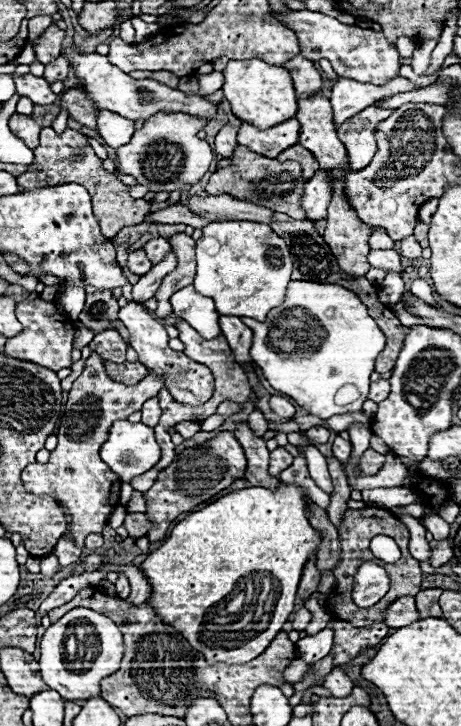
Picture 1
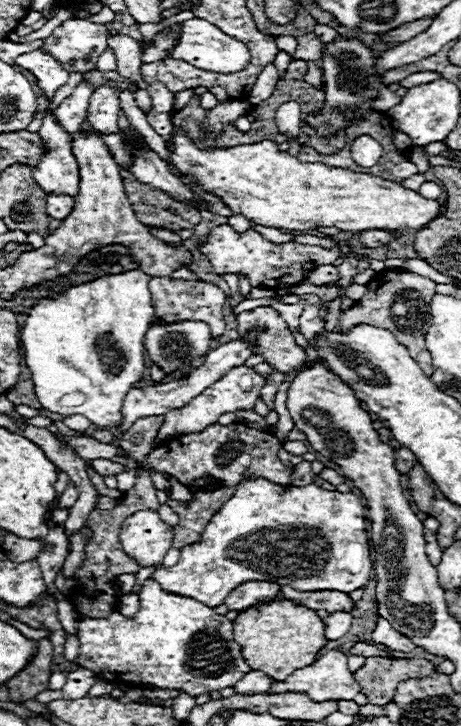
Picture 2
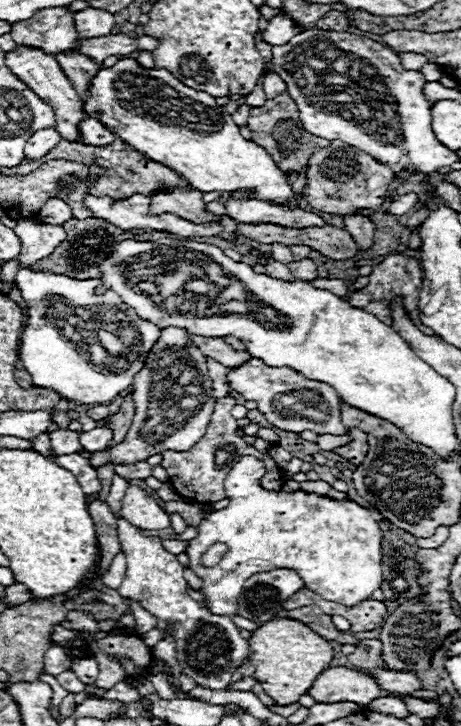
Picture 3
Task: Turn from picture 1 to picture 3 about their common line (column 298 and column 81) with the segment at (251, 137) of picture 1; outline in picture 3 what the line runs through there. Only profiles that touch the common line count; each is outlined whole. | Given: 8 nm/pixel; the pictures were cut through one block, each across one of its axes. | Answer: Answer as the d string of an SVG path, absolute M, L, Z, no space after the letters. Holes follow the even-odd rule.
M90 116L86 118L82 124L80 124L80 134L82 134L82 140L84 144L90 144L90 146L108 146L116 140L114 132L108 130L98 118Z

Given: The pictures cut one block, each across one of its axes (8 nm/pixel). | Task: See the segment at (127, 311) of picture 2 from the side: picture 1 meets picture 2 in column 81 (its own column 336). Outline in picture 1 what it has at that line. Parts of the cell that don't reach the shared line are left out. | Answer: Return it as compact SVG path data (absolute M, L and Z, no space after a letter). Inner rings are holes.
M290 280L284 302L272 308L264 322L252 318L240 320L254 332L250 356L274 390L290 396L312 416L324 420L362 410L368 398L374 360L384 350L386 336L354 292L338 284ZM348 384L354 386L358 394L352 402L342 404L336 392Z

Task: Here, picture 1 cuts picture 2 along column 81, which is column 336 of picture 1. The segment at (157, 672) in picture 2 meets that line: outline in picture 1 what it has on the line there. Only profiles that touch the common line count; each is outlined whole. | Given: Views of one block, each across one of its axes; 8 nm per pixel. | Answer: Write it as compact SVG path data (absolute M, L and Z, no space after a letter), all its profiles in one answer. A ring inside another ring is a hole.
M332 618L330 624L334 628L334 648L332 648L334 666L348 664L352 658L360 654L360 650L380 644L380 640L386 638L388 634L388 626L384 622L374 622L364 628L354 628L344 620Z

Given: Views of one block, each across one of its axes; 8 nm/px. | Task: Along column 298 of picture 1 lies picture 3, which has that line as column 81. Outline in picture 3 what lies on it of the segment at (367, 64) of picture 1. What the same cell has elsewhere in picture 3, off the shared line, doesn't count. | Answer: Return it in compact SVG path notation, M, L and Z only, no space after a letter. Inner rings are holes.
M86 8L74 14L74 26L78 32L78 38L88 40L96 36L108 36L114 28L114 14L98 10L98 8Z

